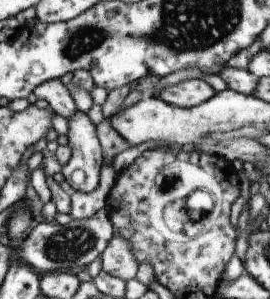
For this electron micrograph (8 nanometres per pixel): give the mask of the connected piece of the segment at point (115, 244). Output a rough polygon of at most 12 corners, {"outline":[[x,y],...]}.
{"outline":[[112,236],[100,253],[101,270],[124,282],[137,269],[130,246]]}

